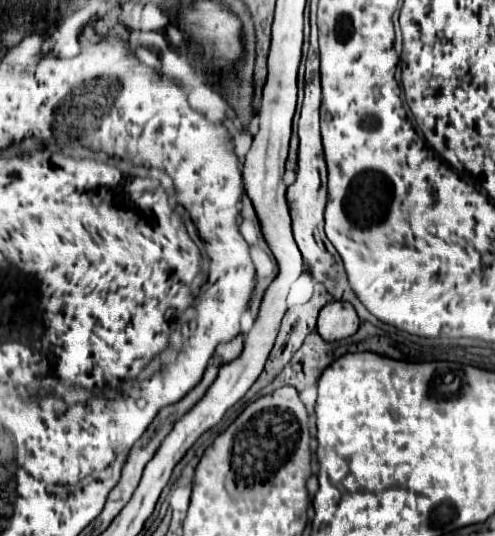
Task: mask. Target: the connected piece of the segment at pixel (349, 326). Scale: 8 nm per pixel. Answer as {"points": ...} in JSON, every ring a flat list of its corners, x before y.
{"points":[[330,302,320,310,318,316,318,334,326,342,344,340,352,336,360,326,358,314,350,302]]}

